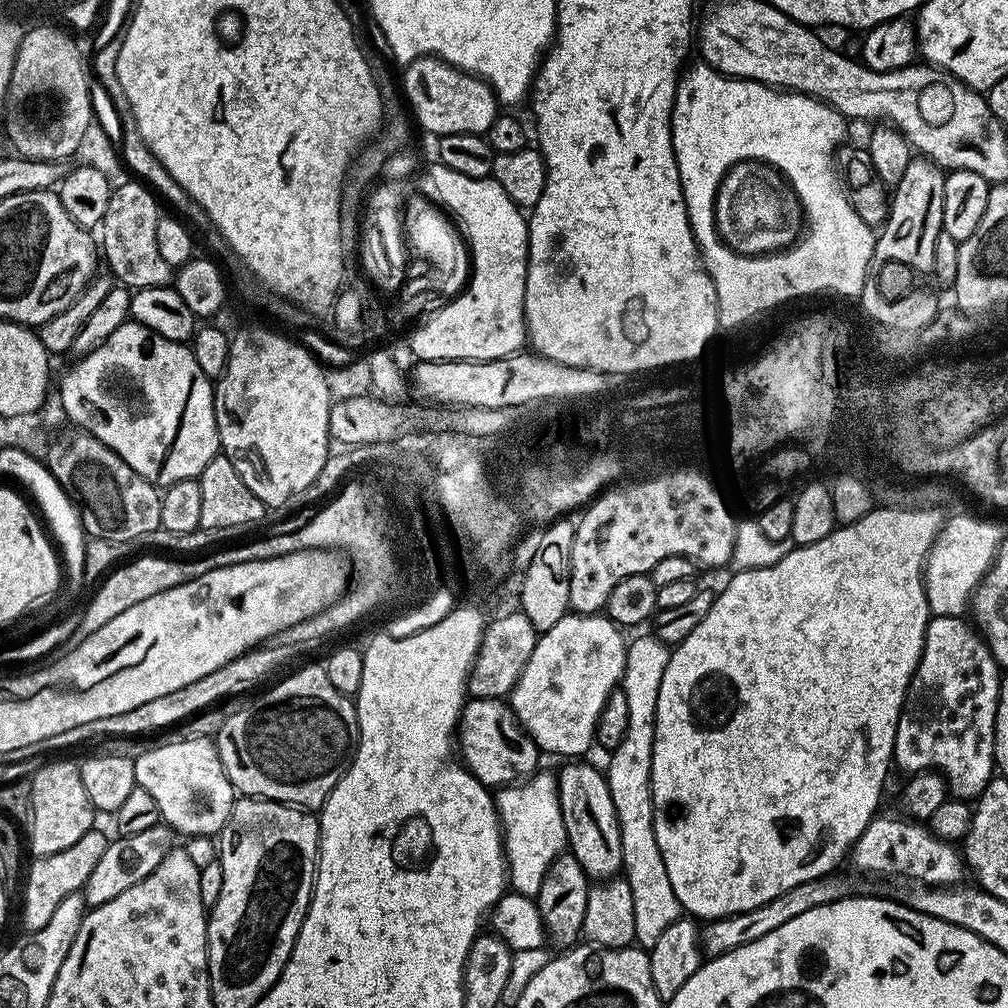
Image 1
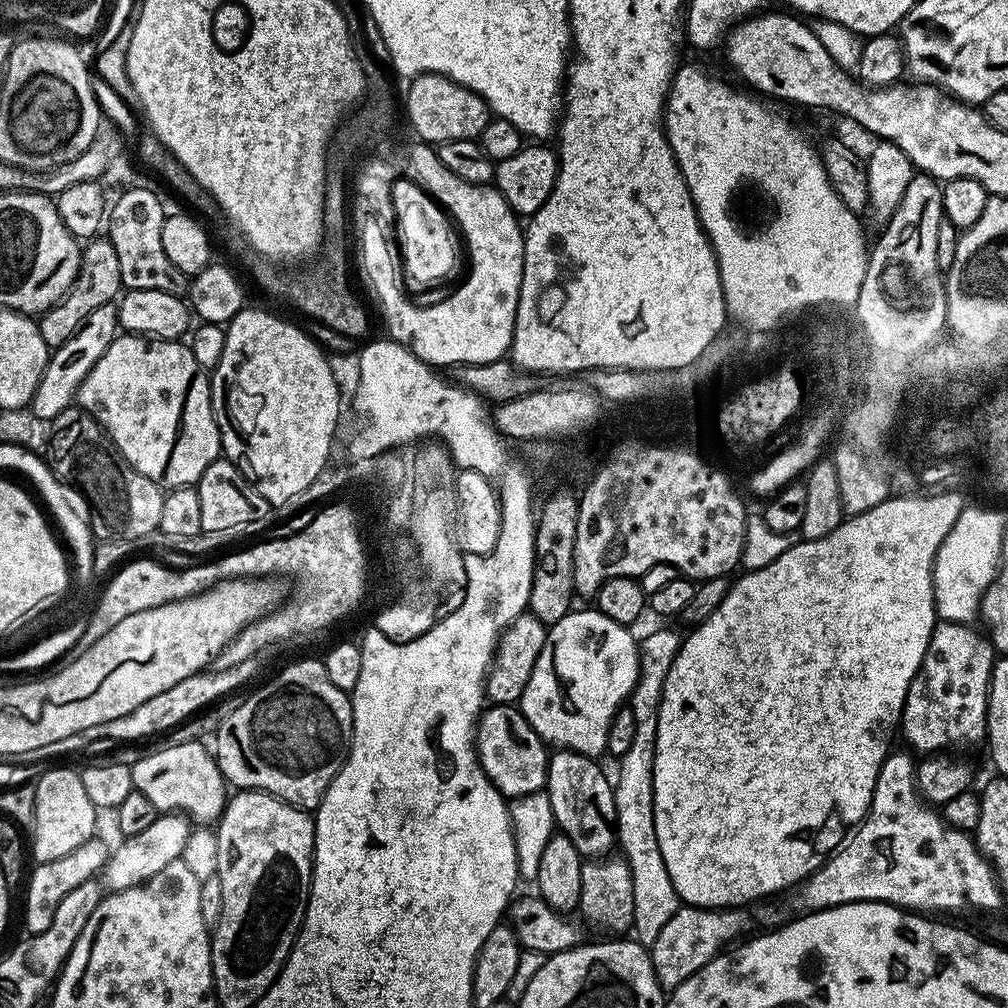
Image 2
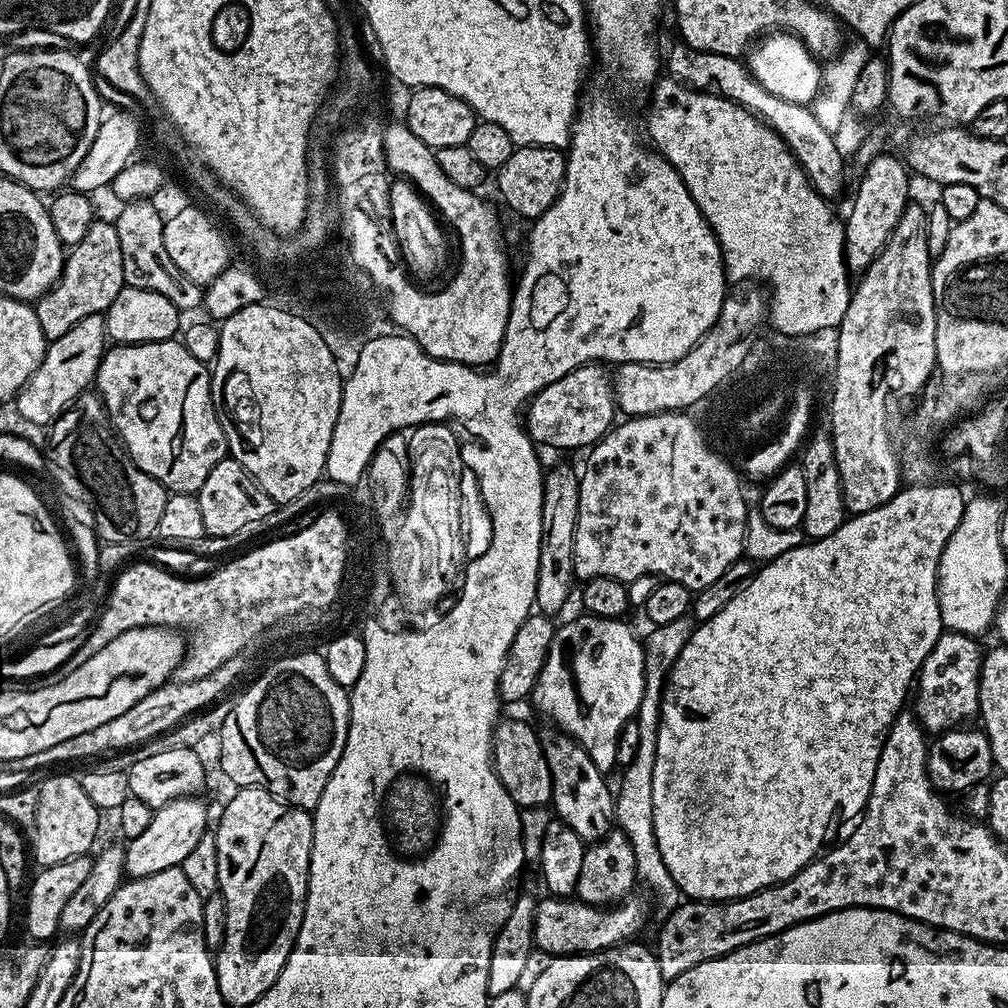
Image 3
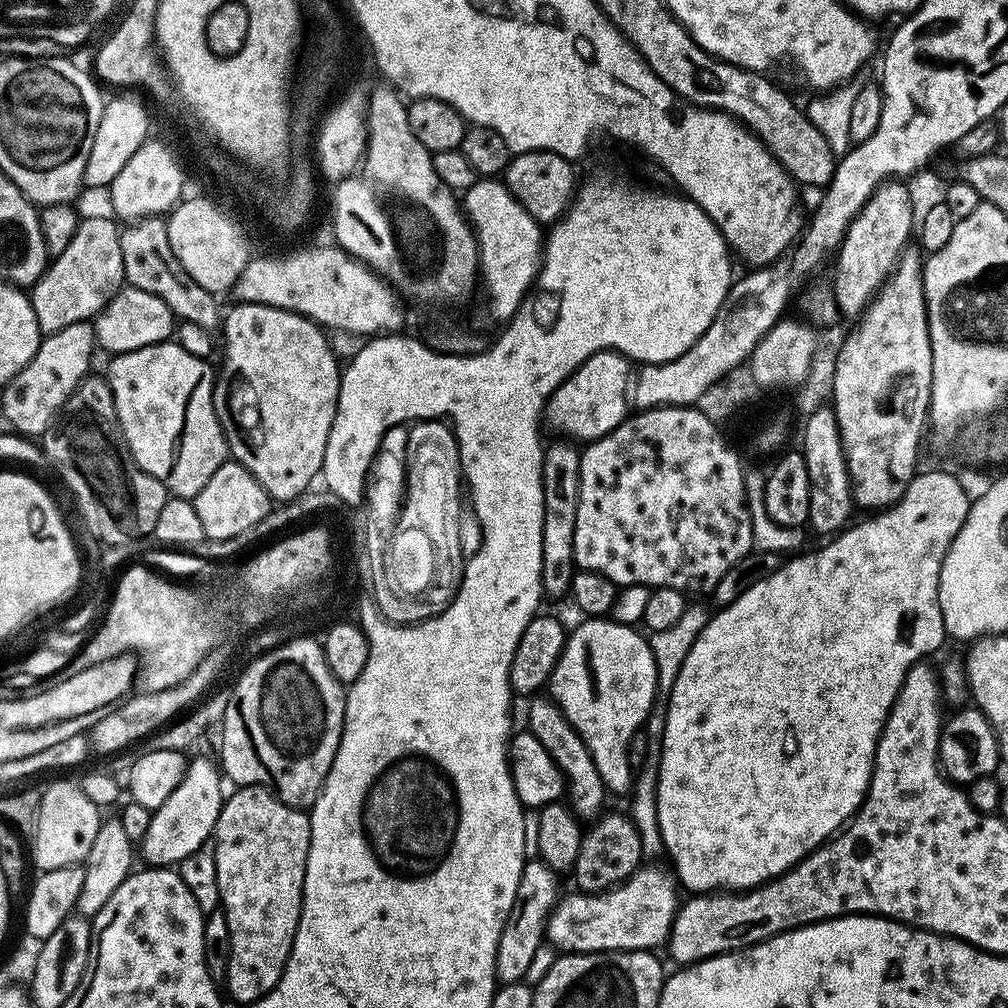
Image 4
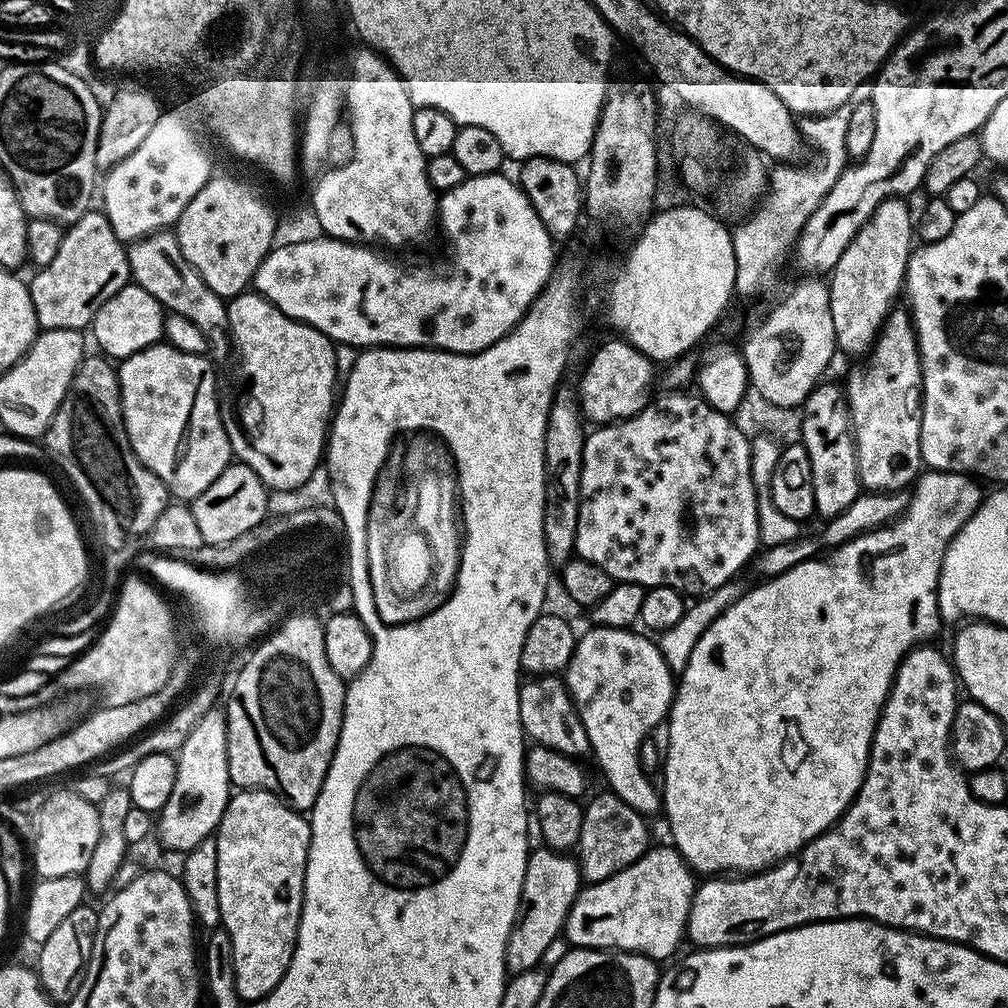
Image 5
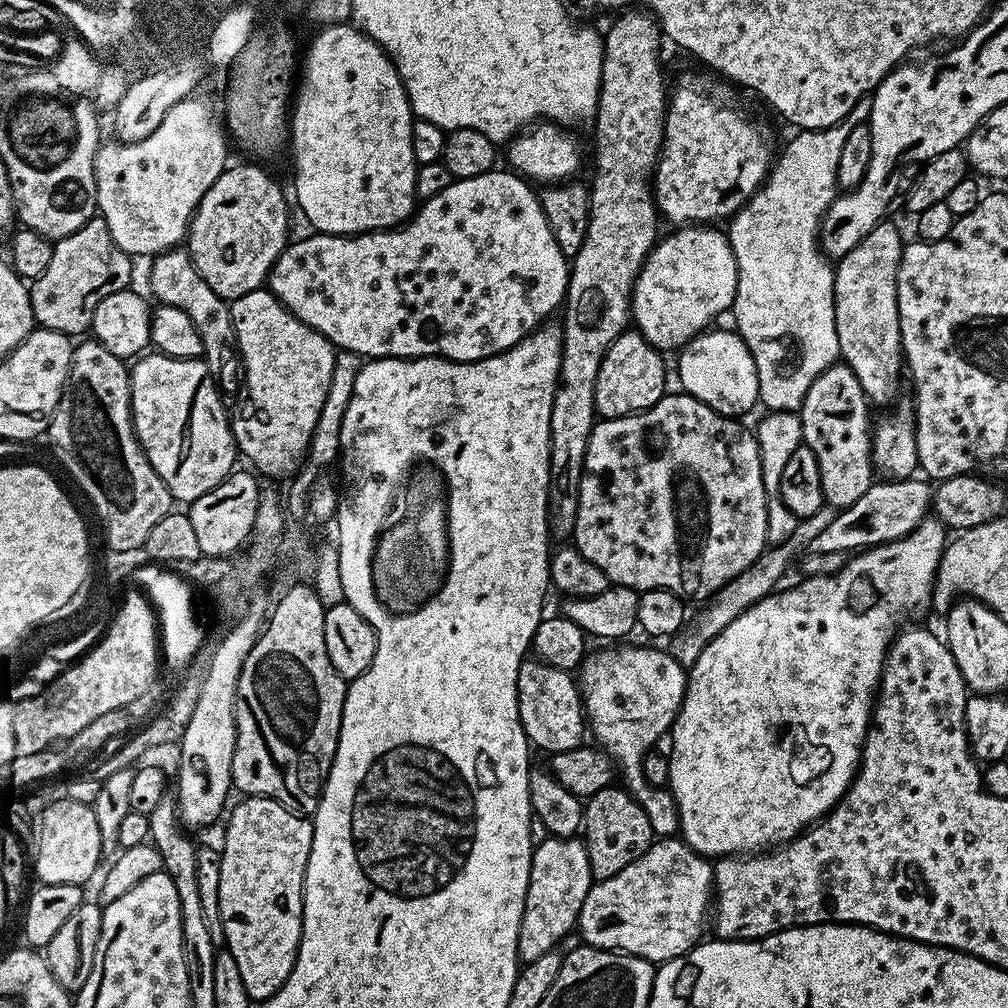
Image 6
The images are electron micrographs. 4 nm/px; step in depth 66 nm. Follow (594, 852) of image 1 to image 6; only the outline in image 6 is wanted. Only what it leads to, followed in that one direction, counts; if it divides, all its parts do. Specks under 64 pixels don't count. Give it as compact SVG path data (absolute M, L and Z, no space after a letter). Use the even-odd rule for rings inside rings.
M525 658L518 670L516 701L520 721L533 749L563 750L578 748L585 743L586 713L572 672L563 672L535 658Z

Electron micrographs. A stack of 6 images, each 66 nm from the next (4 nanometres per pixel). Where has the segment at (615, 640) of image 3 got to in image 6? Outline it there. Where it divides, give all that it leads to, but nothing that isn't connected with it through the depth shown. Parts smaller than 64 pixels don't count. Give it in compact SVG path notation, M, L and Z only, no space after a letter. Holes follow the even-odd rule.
M600 646L597 652L589 651L585 655L579 669L578 669L578 687L580 689L580 695L582 697L582 703L584 705L584 711L586 713L587 723L590 725L590 732L596 735L595 743L599 745L603 751L608 753L611 758L613 765L618 769L618 776L620 776L624 781L622 781L623 787L627 791L632 793L637 802L642 806L642 810L646 810L646 818L650 818L650 830L652 831L653 837L656 838L672 838L677 835L680 831L680 819L678 818L678 806L674 802L671 791L667 787L656 788L651 782L646 778L646 774L642 774L642 762L644 761L644 756L648 751L656 745L660 740L660 735L667 733L672 727L672 723L676 721L676 715L680 709L680 704L684 700L684 688L688 684L688 673L686 669L681 666L675 658L672 657L671 651L664 650L664 652L659 652L656 648L616 648L620 646Z

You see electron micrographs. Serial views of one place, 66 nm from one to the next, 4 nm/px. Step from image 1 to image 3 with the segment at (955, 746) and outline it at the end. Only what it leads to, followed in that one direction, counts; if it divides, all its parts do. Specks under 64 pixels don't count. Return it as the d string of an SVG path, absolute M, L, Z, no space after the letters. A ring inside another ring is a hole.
M944 630L938 642L934 642L934 650L925 658L914 684L914 715L929 733L939 734L967 725L971 721L968 719L979 713L980 671L985 653L980 642L977 637Z

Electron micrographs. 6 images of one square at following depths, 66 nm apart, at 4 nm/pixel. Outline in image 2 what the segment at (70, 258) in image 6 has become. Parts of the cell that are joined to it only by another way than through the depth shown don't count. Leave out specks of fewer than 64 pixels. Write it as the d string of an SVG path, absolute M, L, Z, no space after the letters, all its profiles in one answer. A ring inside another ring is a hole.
M93 238L87 241L80 254L80 269L76 281L72 283L72 289L39 317L42 342L46 342L49 350L62 346L62 342L66 342L66 338L73 336L86 322L86 318L90 318L90 314L98 310L98 306L113 303L121 292L118 254L115 253L114 246L106 238Z

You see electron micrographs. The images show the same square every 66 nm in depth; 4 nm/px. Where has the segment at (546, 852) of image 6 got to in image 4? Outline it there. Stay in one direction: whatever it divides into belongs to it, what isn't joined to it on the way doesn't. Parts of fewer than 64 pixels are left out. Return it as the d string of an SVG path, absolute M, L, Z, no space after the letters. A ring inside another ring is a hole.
M539 858L529 859L525 863L512 914L504 923L504 929L498 938L496 978L500 984L519 984L531 970L532 963L540 952L540 943L543 945L546 940L548 915L562 896L559 879L561 880L561 877L556 869Z

